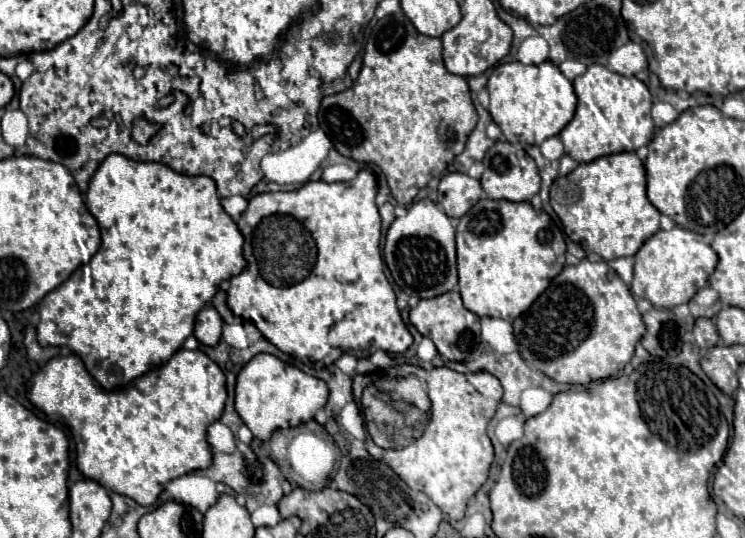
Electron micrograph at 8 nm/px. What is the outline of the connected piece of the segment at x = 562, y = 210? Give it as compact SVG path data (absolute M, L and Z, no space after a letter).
M620 152L578 164L574 172L552 184L550 204L562 220L566 236L606 262L620 256L634 256L660 230L662 214L646 196L646 170L636 152Z

